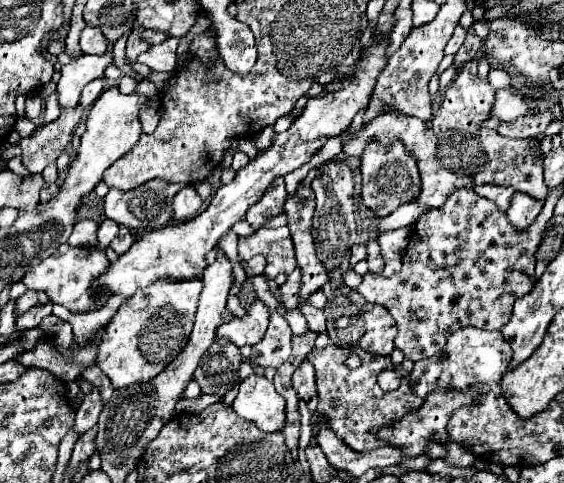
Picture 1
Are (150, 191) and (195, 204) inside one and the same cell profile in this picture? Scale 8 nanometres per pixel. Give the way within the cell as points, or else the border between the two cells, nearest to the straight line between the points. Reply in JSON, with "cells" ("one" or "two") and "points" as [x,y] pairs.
{"cells":"two","points":[[173,222],[172,201],[173,198],[176,196],[176,193],[179,192],[181,188],[184,188]]}

